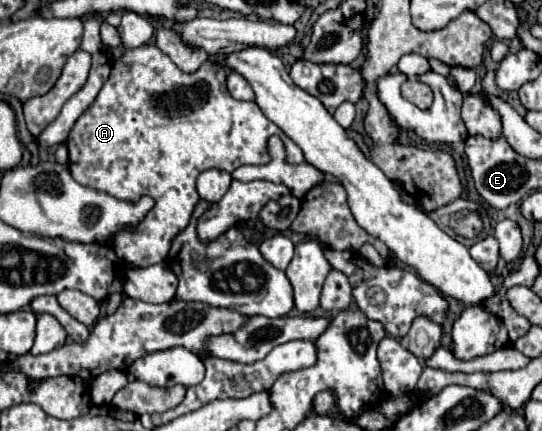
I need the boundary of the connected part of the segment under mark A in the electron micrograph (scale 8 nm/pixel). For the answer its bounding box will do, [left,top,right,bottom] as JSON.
[67,44,305,266]

